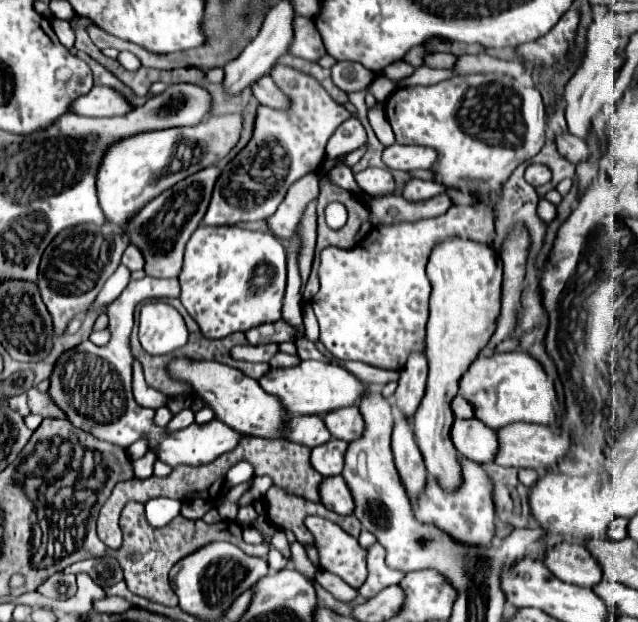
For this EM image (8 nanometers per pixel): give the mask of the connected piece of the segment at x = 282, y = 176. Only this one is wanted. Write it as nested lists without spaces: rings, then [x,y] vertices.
[[[273,66],[269,72],[277,88],[289,98],[287,110],[257,106],[253,136],[247,146],[221,170],[215,182],[209,210],[203,218],[207,226],[223,226],[251,220],[265,220],[283,202],[289,186],[309,172],[317,172],[325,160],[325,144],[339,124],[353,116],[345,106],[333,102],[323,86],[289,66]]]

